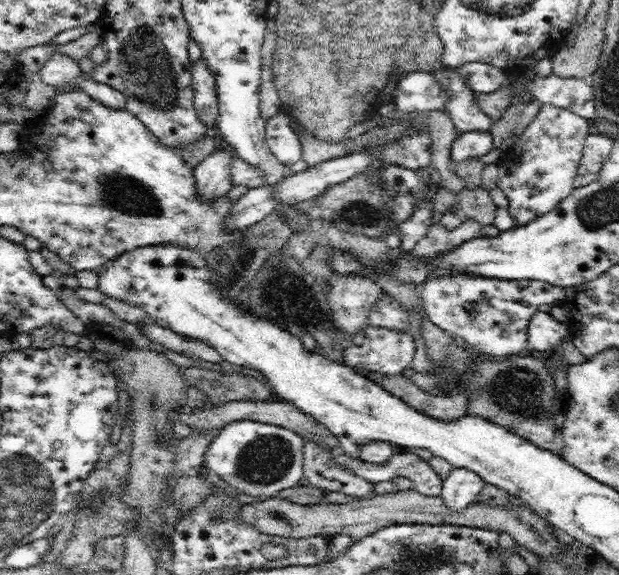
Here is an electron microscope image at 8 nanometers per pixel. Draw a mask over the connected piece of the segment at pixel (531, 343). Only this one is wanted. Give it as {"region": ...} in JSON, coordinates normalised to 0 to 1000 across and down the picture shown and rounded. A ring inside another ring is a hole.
{"region":[[[866,541],[853,562],[853,610],[885,610],[921,588],[918,560],[900,558],[889,544]]]}

